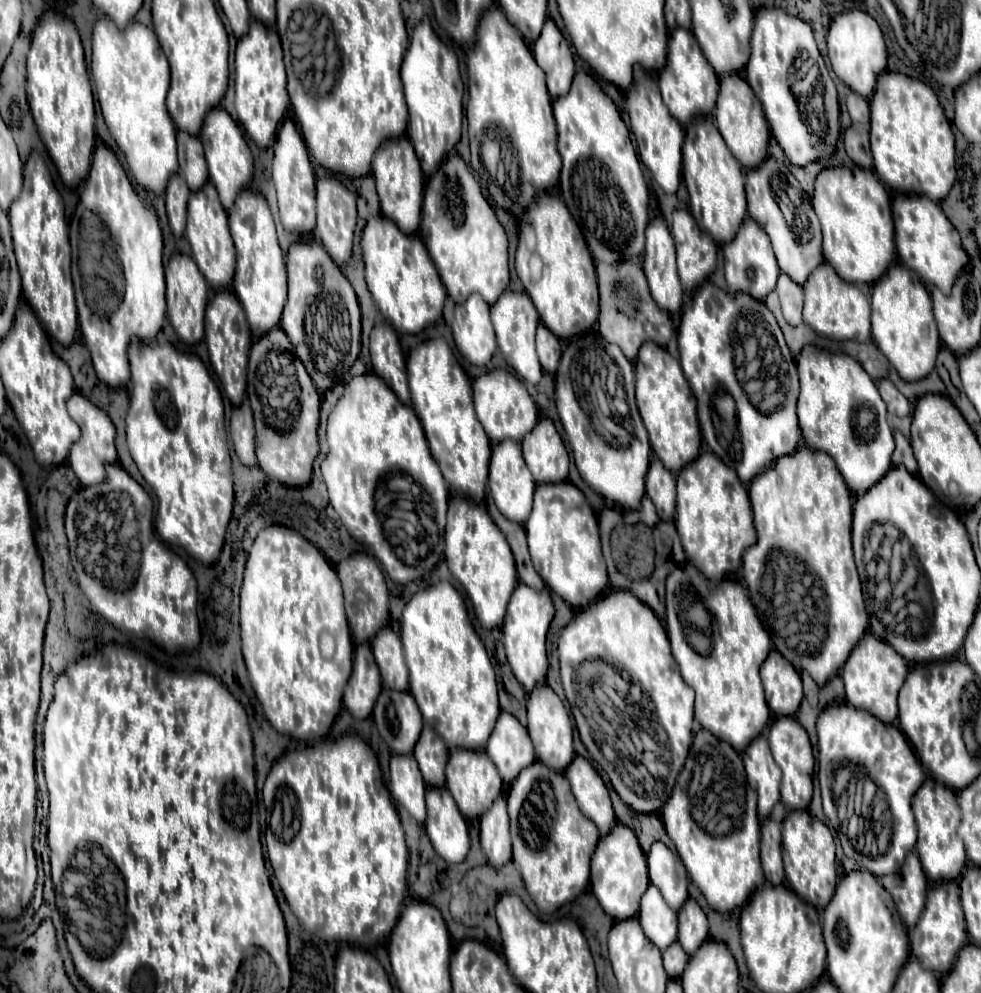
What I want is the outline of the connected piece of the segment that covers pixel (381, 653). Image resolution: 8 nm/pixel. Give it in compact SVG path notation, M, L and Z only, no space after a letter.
M392 627L380 629L372 639L372 653L376 657L380 677L386 689L408 689L408 667L404 661L404 649L400 637Z

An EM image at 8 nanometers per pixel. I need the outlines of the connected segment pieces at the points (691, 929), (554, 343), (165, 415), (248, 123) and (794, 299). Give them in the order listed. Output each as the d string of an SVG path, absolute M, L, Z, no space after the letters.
M688 899L686 905L678 911L678 923L678 943L686 955L696 953L696 949L708 939L708 921L694 899Z
M538 325L536 351L538 351L538 357L540 357L542 369L546 373L554 375L556 367L558 367L558 361L560 361L560 355L562 355L562 347L560 347L558 337L552 331L548 331L544 325Z
M132 343L130 347L130 409L126 417L128 449L138 465L138 471L152 487L158 499L156 531L166 543L180 545L196 561L212 565L224 545L228 521L232 517L234 489L232 489L232 461L228 437L224 431L224 405L216 383L208 369L196 355L178 353L172 345L144 345Z
M252 19L248 35L240 39L236 45L234 91L236 91L234 107L240 125L260 149L266 149L274 139L278 125L282 123L284 113L288 109L288 91L286 91L286 69L284 69L284 55L280 41L278 37L274 37L274 47L272 47L268 29L256 19Z
M788 275L778 277L778 297L782 303L782 313L788 325L800 325L802 323L802 287L790 281Z

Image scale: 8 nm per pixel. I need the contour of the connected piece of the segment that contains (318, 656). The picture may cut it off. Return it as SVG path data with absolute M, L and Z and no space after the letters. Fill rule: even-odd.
M272 525L256 535L240 589L240 639L252 689L268 723L280 735L290 735L304 743L314 743L325 737L342 709L344 685L348 683L348 673L352 673L354 645L344 613L340 579L328 559L298 531ZM322 637L332 639L330 655L322 649Z

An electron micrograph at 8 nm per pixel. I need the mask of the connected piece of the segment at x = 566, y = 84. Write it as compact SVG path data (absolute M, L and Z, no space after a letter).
M548 19L544 23L540 37L532 45L532 53L538 67L546 75L546 87L550 99L568 93L574 77L574 59L570 43L564 39L562 31L554 25L554 21Z

